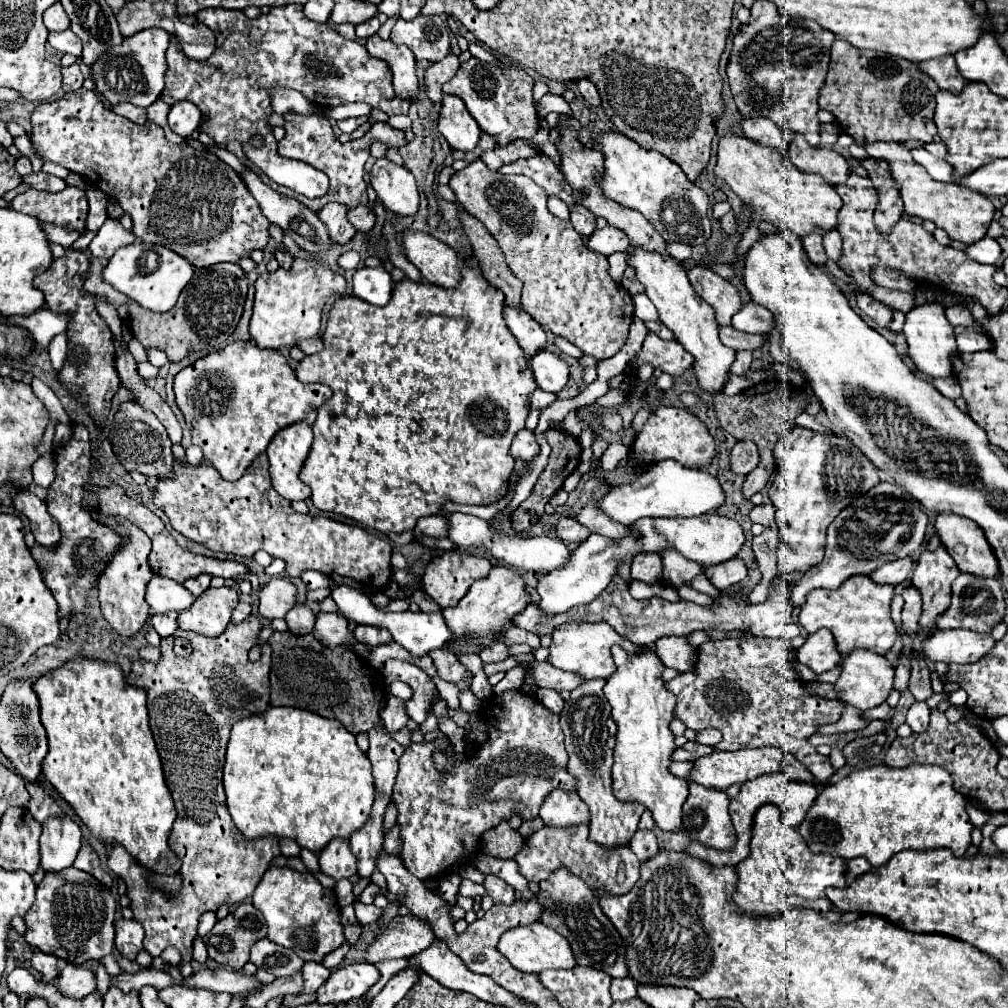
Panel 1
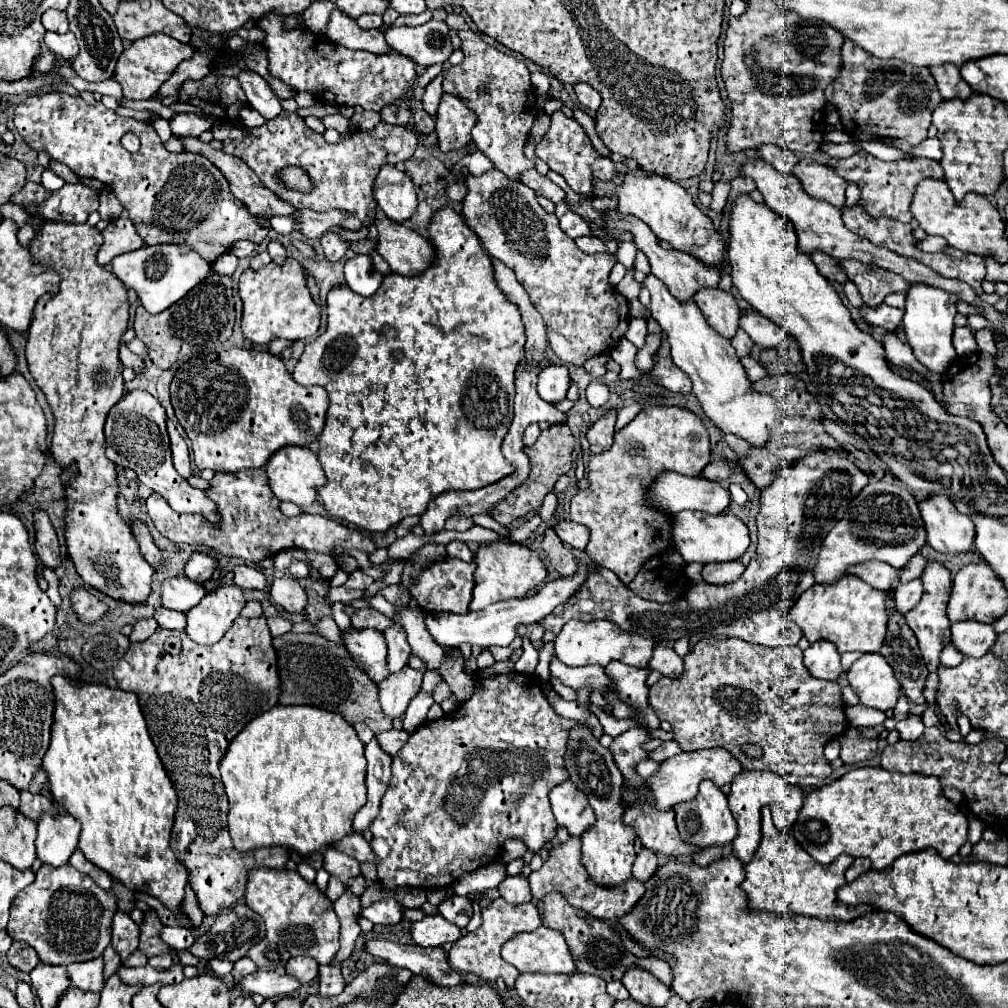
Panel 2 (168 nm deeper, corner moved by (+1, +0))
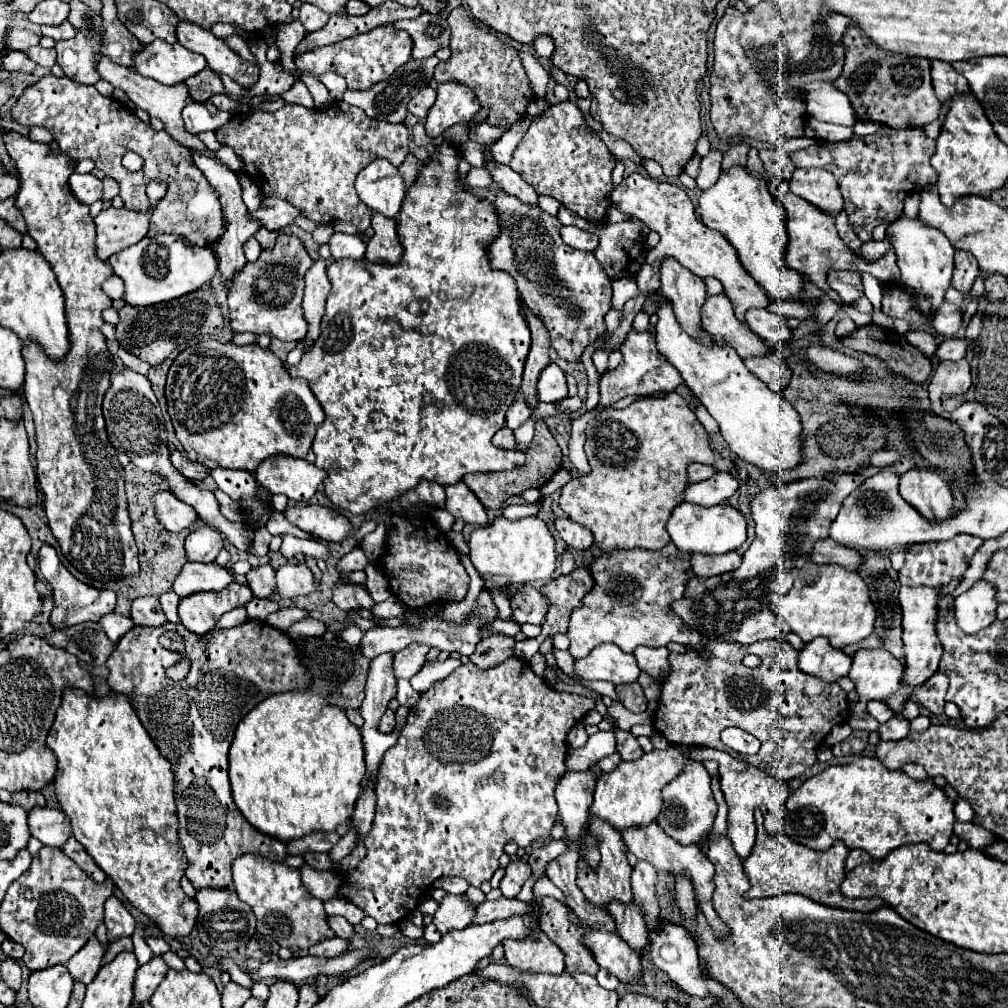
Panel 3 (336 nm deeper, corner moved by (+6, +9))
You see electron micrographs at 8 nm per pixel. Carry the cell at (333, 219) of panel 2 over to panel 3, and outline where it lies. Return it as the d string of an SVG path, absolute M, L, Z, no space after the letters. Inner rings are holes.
M262 198L262 208L258 212L252 212L252 216L256 216L258 220L264 220L264 226L268 230L280 230L284 226L292 226L294 220L304 214L288 200Z

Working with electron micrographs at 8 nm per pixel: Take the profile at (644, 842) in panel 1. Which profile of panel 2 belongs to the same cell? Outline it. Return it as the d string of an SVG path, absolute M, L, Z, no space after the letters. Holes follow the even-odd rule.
M641 849L635 863L633 863L633 877L641 883L645 883L649 877L653 877L653 871L657 871L657 855L649 849Z

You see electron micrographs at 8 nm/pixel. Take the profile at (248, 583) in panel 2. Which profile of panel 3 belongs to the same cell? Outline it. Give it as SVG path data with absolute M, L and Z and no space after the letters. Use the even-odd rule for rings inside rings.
M256 566L248 574L248 586L256 598L268 598L276 592L276 580L274 580L274 568L272 566Z

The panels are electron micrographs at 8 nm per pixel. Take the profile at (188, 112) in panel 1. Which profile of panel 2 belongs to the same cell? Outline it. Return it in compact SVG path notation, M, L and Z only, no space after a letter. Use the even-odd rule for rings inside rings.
M179 113L171 123L171 131L179 137L199 137L201 133L209 131L215 123L213 115L199 115L199 113Z

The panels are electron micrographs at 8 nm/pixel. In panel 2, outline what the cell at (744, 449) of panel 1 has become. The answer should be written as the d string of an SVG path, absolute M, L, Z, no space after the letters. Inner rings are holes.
M711 461L705 469L703 469L703 477L705 479L713 479L713 481L725 481L727 477L729 477L729 473L731 473L731 469L727 467L727 463L723 463L723 461Z

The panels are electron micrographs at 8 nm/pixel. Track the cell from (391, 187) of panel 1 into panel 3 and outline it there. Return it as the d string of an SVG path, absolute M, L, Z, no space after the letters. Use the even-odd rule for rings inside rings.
M388 160L370 162L356 178L356 192L368 208L388 218L396 218L406 196L402 176Z

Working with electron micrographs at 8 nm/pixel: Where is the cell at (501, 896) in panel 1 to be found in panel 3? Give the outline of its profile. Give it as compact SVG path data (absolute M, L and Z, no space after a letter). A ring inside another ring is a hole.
M516 860L516 862L510 862L508 868L506 868L506 874L500 882L500 890L502 890L502 896L506 898L516 898L522 884L530 878L530 866L524 864L522 860Z

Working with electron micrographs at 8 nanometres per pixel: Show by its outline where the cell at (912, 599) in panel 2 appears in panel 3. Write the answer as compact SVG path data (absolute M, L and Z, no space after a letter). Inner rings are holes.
M958 534L948 542L924 542L916 544L908 550L906 554L906 564L898 572L900 574L900 584L902 586L942 586L948 584L950 580L960 580L962 574L966 572L974 552L982 546L984 540L970 536L970 534Z

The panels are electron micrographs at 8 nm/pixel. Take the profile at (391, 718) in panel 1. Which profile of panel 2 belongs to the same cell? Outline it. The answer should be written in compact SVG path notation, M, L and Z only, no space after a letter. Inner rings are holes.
M409 665L399 673L389 675L385 681L379 683L379 701L383 713L393 717L403 717L409 701L421 691L423 671L415 671Z

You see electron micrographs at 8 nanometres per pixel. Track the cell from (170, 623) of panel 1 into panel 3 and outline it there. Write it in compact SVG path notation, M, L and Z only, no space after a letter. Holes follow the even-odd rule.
M166 592L160 596L160 606L162 606L162 612L166 614L168 622L180 622L178 602L180 602L180 598L174 592Z

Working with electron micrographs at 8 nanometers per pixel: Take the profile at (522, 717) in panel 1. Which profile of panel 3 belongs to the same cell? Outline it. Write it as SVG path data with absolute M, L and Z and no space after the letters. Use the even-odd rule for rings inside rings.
M510 656L502 664L498 664L494 668L488 668L488 670L480 670L472 662L462 664L448 678L444 678L442 682L436 682L428 692L424 692L420 702L410 708L408 722L406 722L404 730L400 732L398 742L392 748L388 748L388 752L382 758L380 772L378 772L378 782L376 782L376 788L374 788L376 798L378 798L376 800L376 816L374 816L372 830L368 832L368 836L364 840L364 844L368 848L366 858L358 864L358 868L354 872L350 872L346 876L332 874L332 872L320 872L320 870L314 870L308 864L304 864L300 868L302 882L320 900L328 900L332 896L342 896L342 898L348 898L350 902L354 902L356 906L360 906L366 912L366 916L372 916L378 924L394 924L394 922L402 920L404 916L408 916L416 908L416 900L422 896L422 892L436 878L462 876L472 886L480 886L482 882L490 880L492 874L499 868L500 854L504 854L504 844L506 842L516 842L520 848L528 848L536 840L540 840L540 838L546 840L550 836L550 830L552 830L552 826L556 822L556 816L558 816L558 806L556 806L556 800L554 800L554 786L556 786L556 780L560 780L560 776L564 776L564 772L566 772L566 764L564 764L566 762L566 750L568 750L566 748L566 734L592 708L594 708L592 698L586 698L586 696L580 696L580 694L558 692L558 690L550 688L542 678L538 678L530 670L530 666L524 660L520 660L516 656Z

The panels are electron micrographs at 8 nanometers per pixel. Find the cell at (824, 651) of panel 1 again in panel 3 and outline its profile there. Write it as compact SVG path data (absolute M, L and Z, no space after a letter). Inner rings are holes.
M816 638L798 652L798 666L802 672L814 674L820 680L836 682L848 674L850 656L846 656L842 650L832 648L826 638Z

